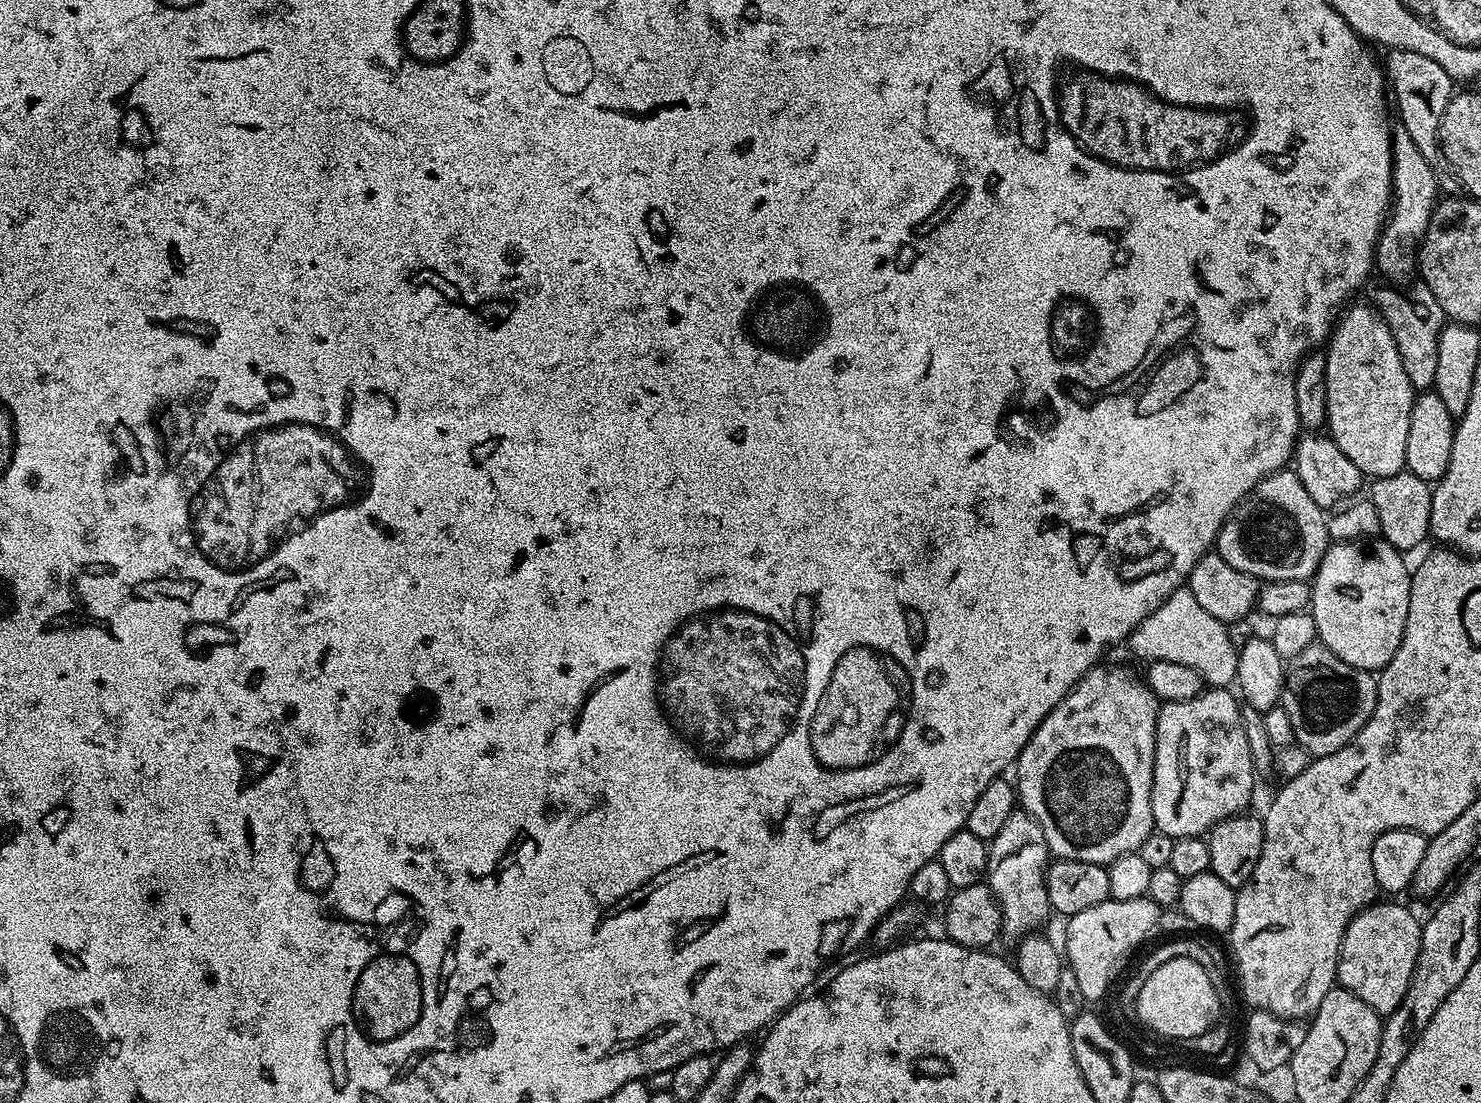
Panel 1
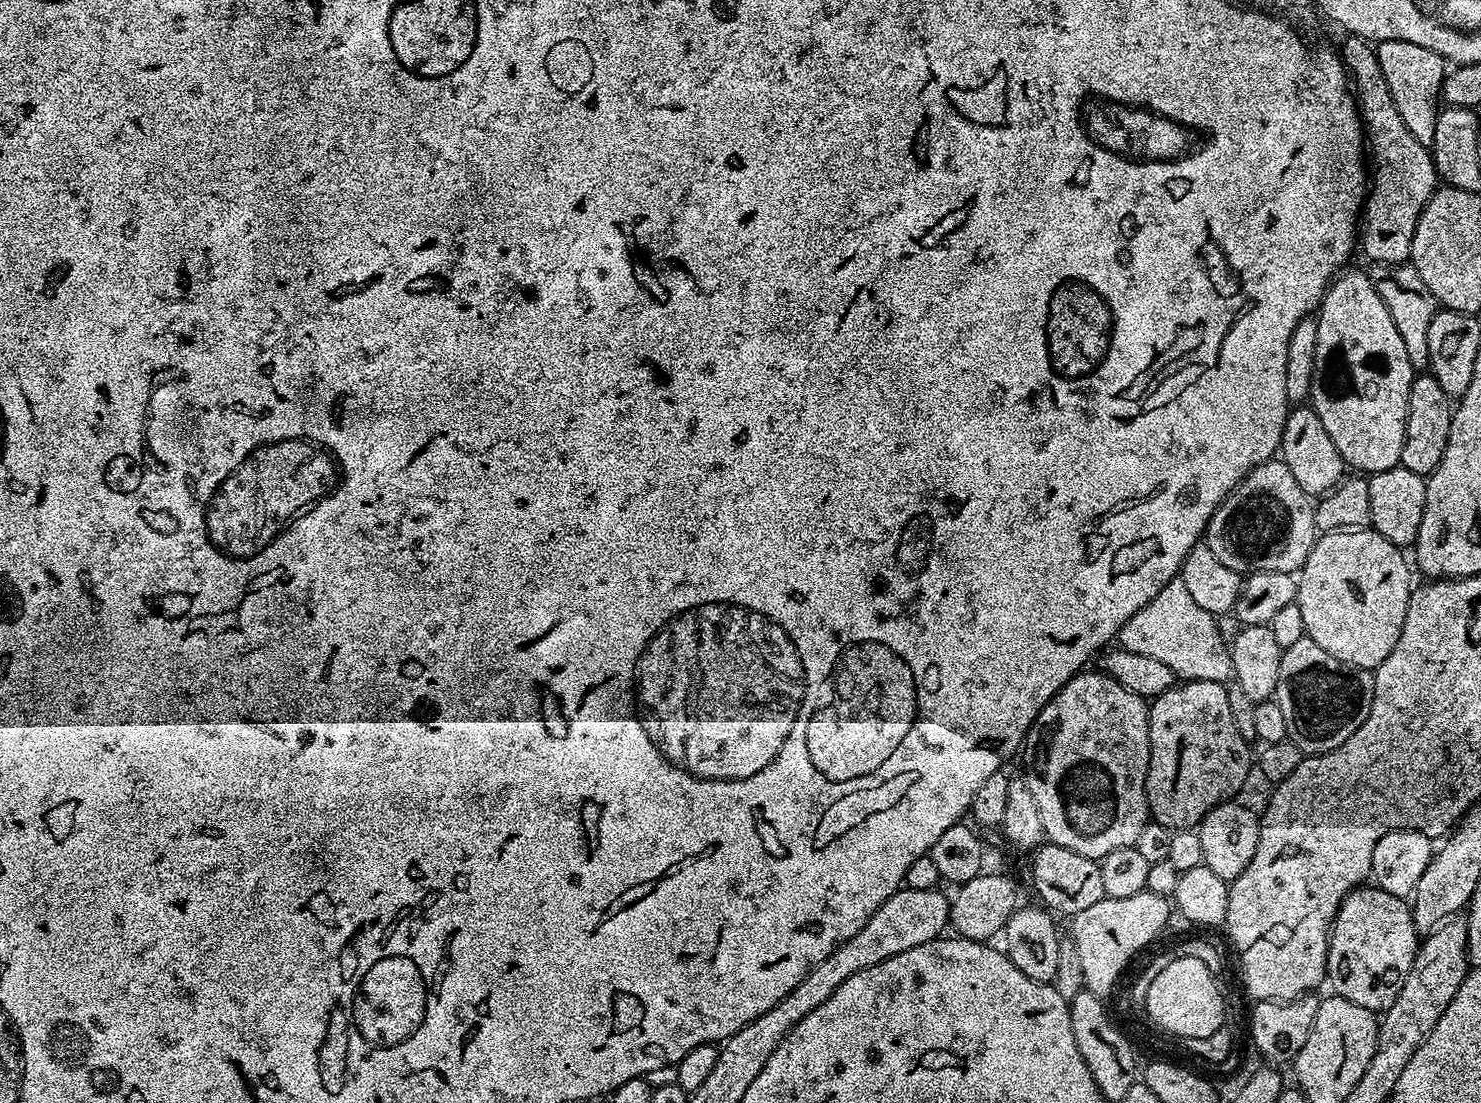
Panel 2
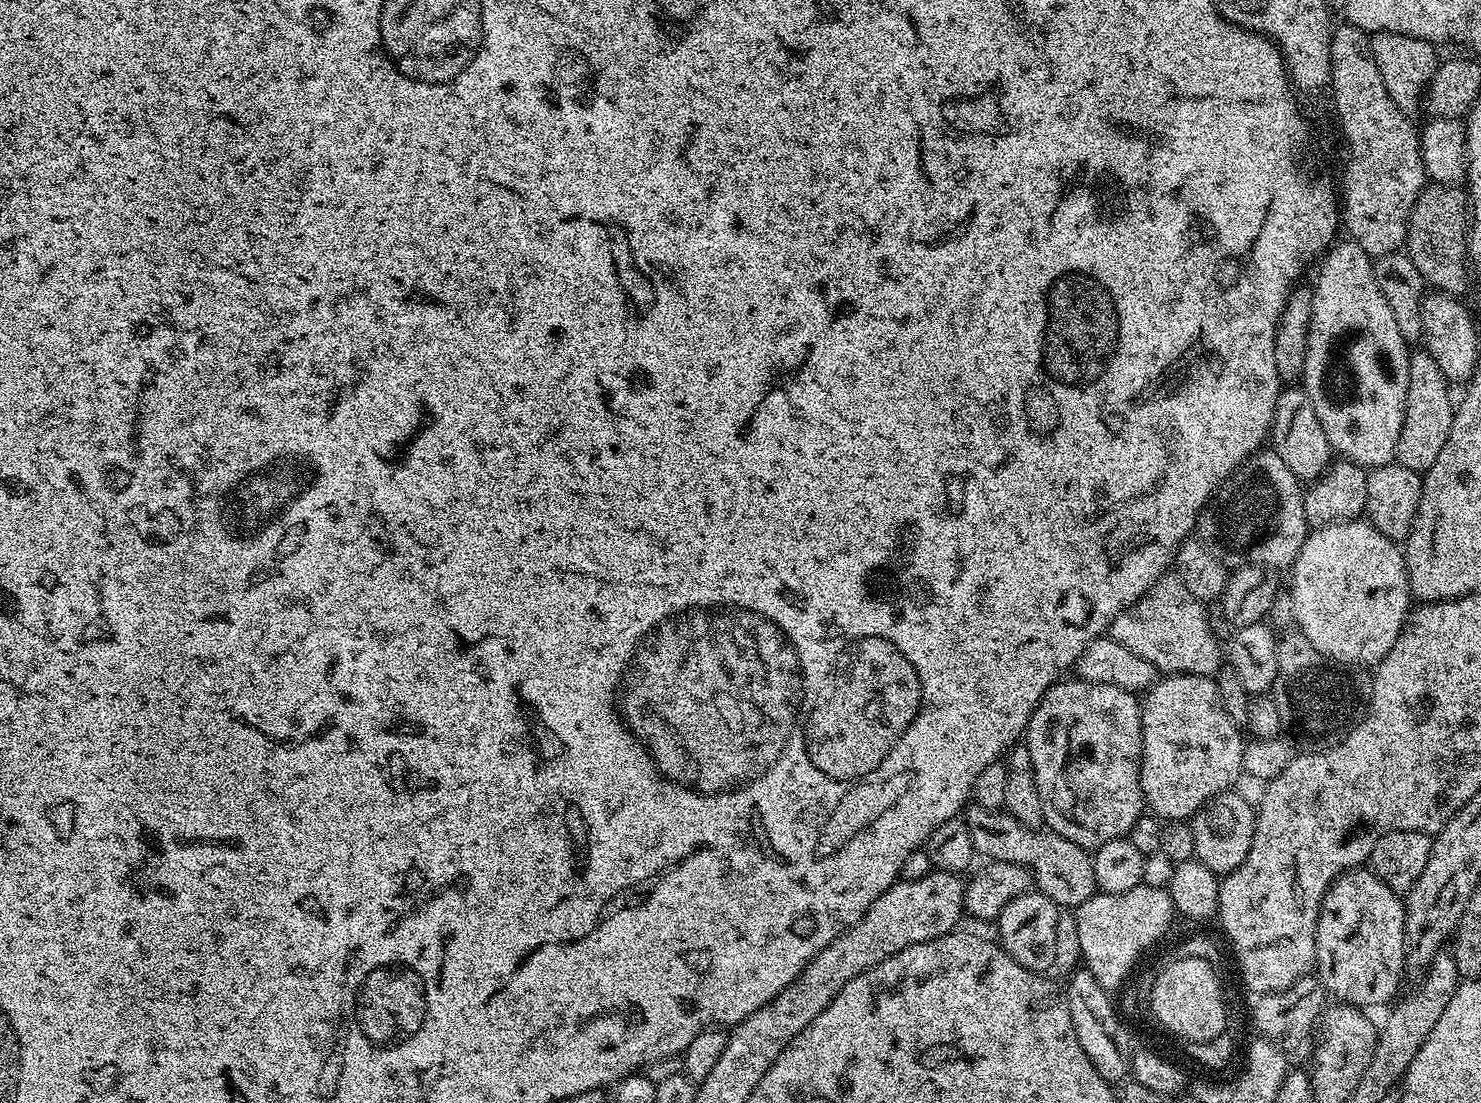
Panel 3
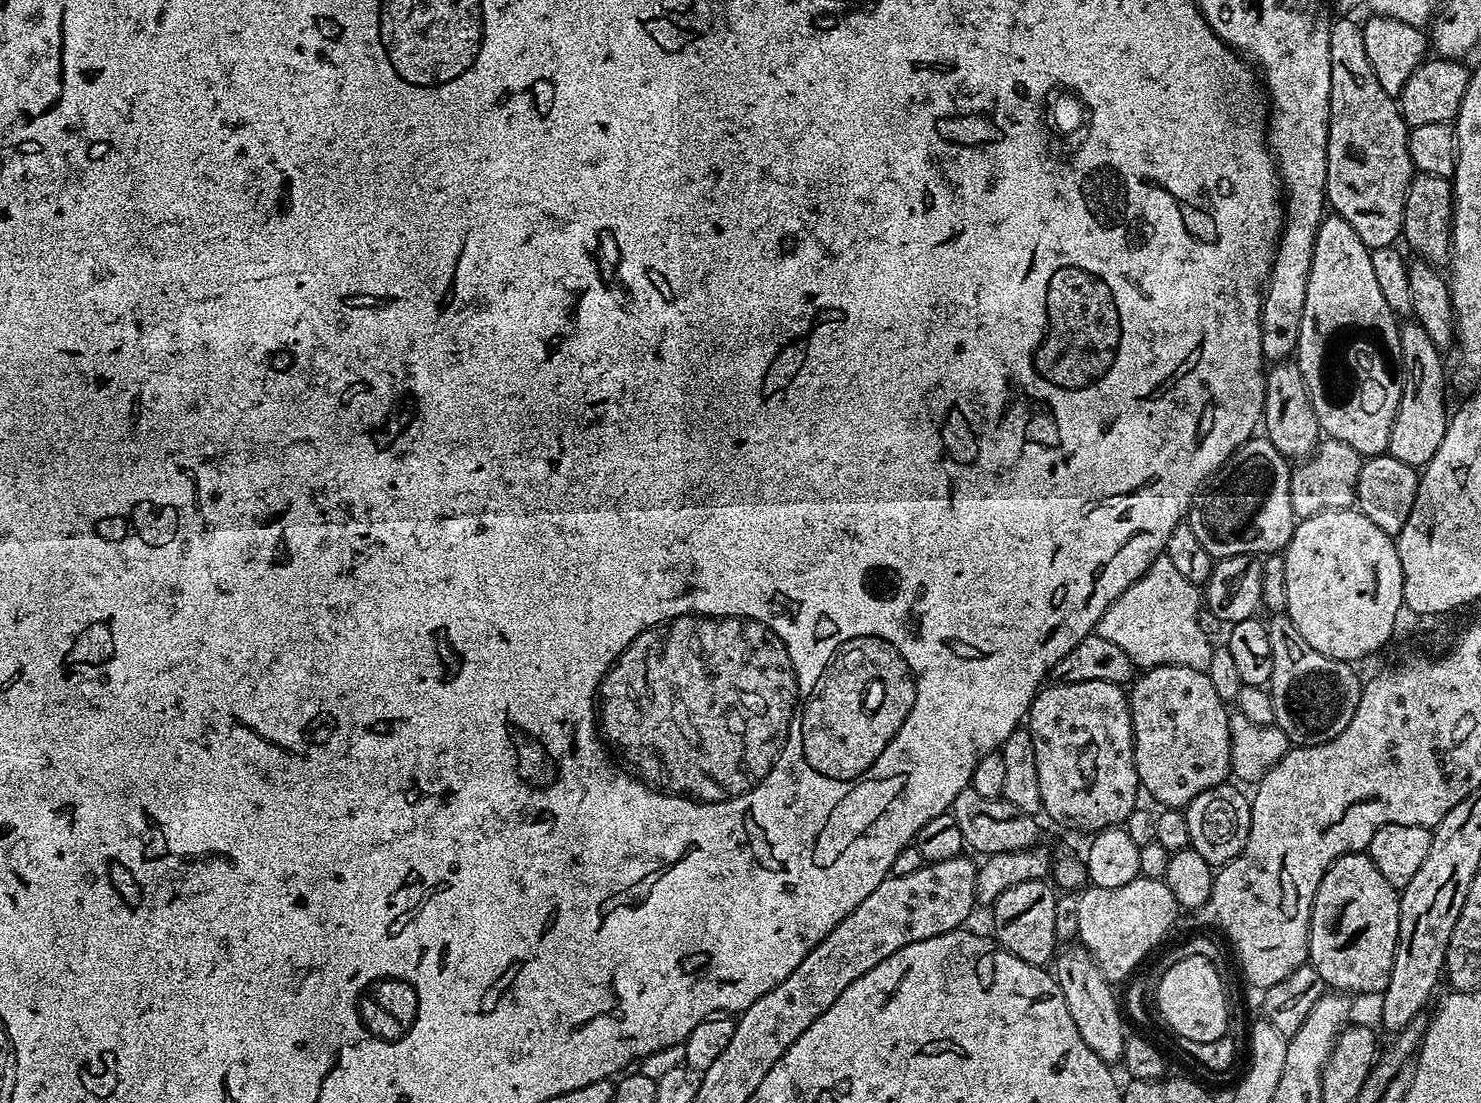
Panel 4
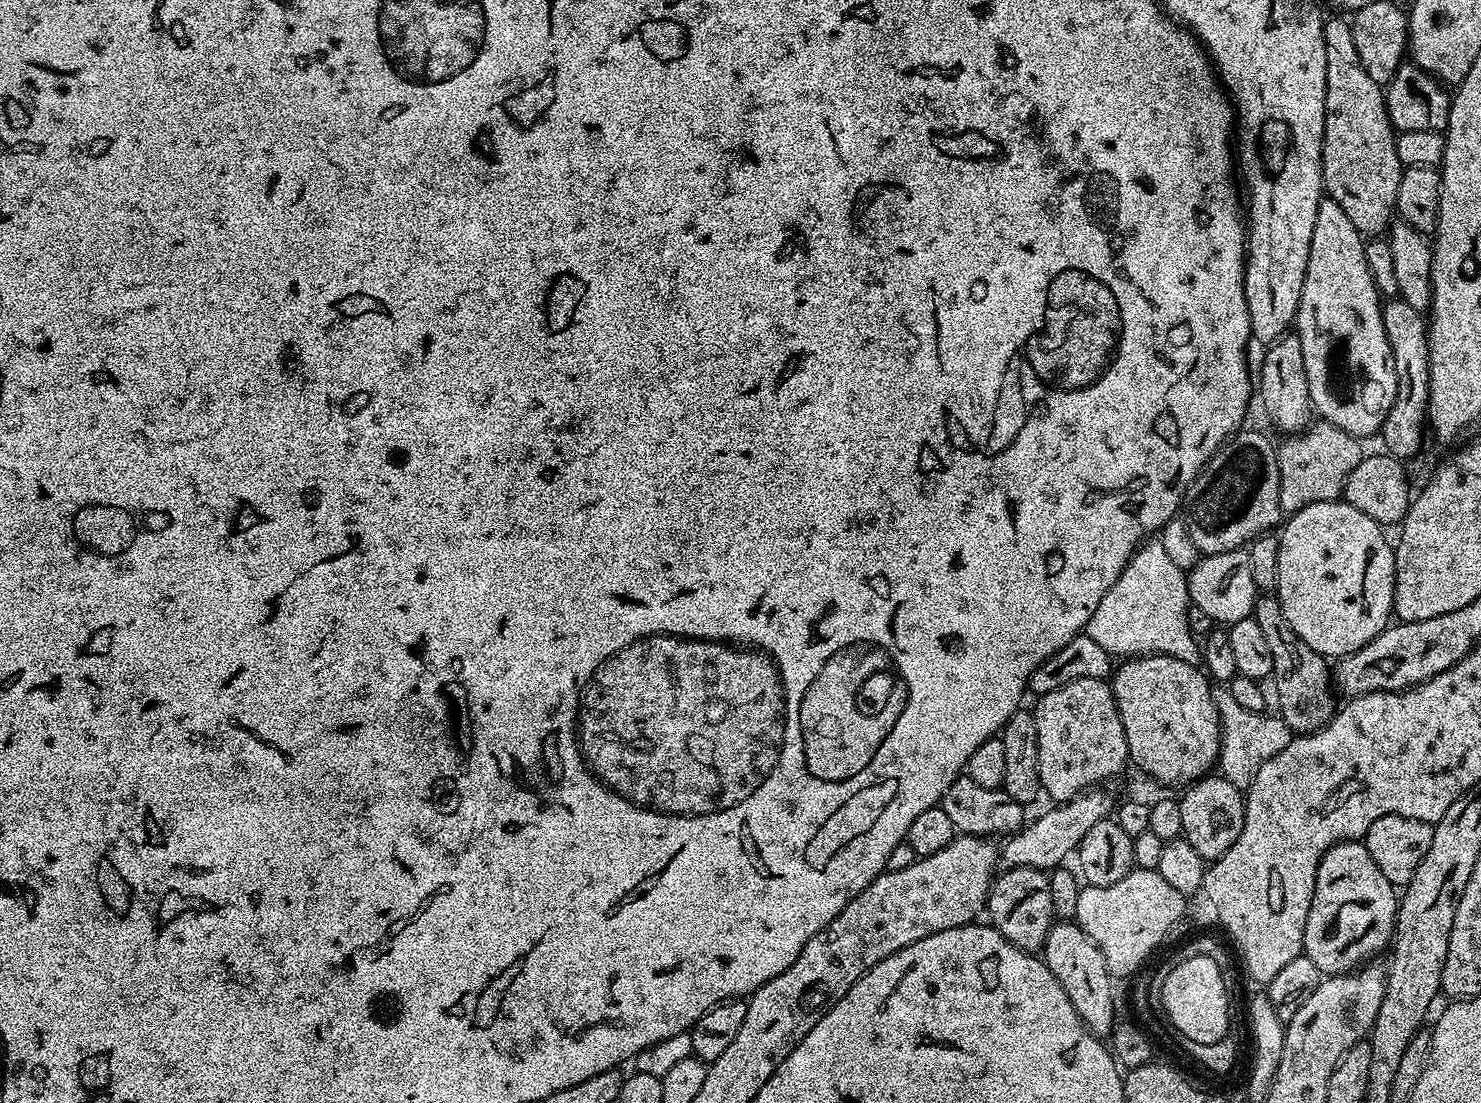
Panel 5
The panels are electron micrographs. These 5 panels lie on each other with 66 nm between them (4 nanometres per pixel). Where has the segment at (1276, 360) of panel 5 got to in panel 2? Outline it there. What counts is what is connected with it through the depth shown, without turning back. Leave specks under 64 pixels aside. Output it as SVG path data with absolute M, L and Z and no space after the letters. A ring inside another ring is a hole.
M1296 406L1289 411L1278 456L1310 498L1328 495L1346 476L1342 454L1338 454L1338 446L1334 446L1330 434L1326 434L1326 426L1322 426L1322 418L1311 406Z

